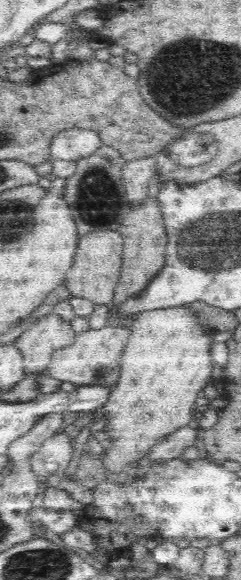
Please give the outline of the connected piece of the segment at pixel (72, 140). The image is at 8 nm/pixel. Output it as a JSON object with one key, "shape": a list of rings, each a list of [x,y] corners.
{"shape":[[[68,128],[53,137],[49,147],[51,159],[75,161],[92,155],[104,145],[101,137],[90,129]]]}

